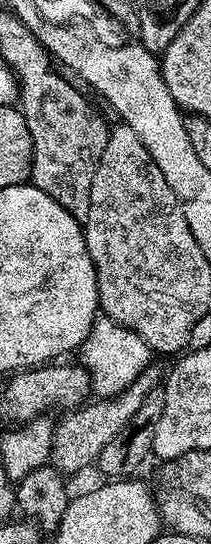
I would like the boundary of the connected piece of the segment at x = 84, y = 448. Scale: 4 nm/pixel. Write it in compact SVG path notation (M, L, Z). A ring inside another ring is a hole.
M157 365L148 366L144 369L144 373L140 373L140 377L136 377L132 385L128 385L128 389L124 389L113 399L97 398L63 414L54 425L49 466L63 473L82 471L85 467L93 468L98 462L104 445L108 445L108 441L112 441L112 437L116 437L118 431L123 431L130 425L132 417L136 417L136 409L140 409L140 405L144 403L144 397L148 397L148 393L159 390L163 379L164 371L161 371Z

